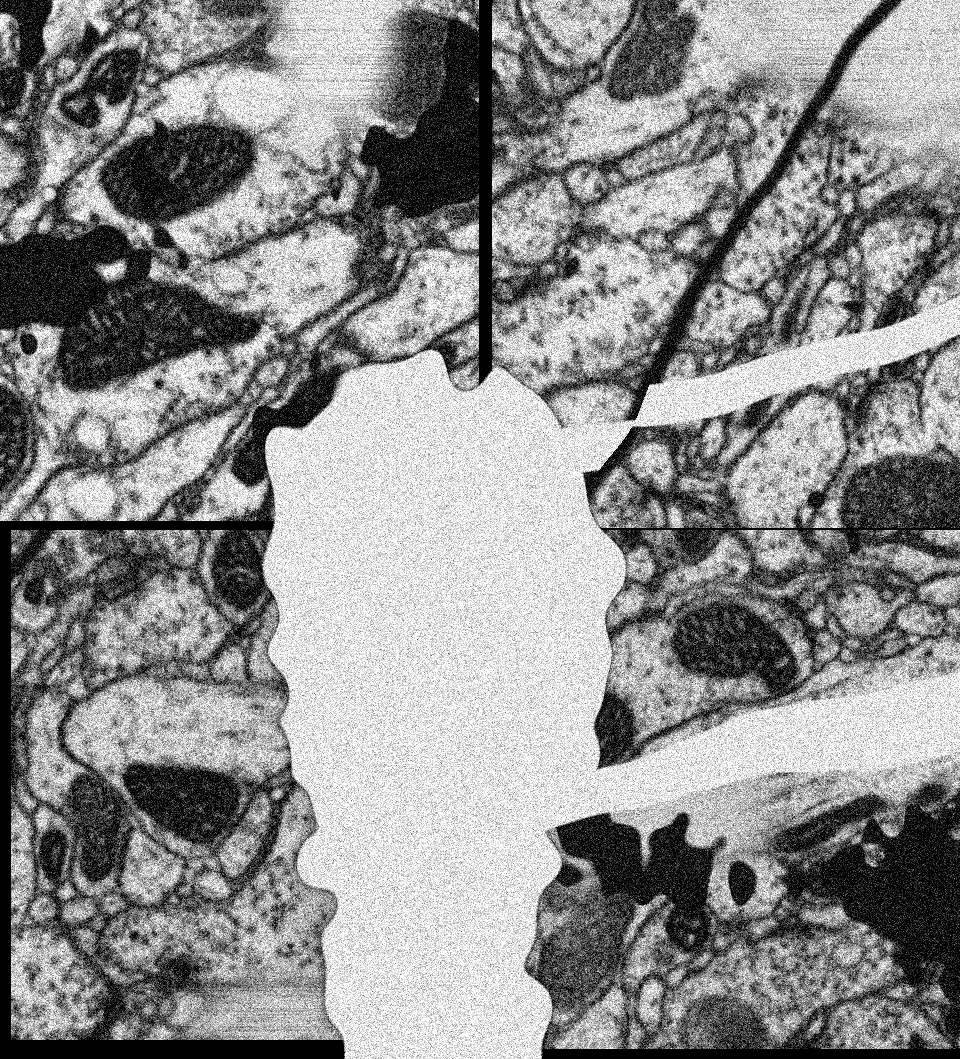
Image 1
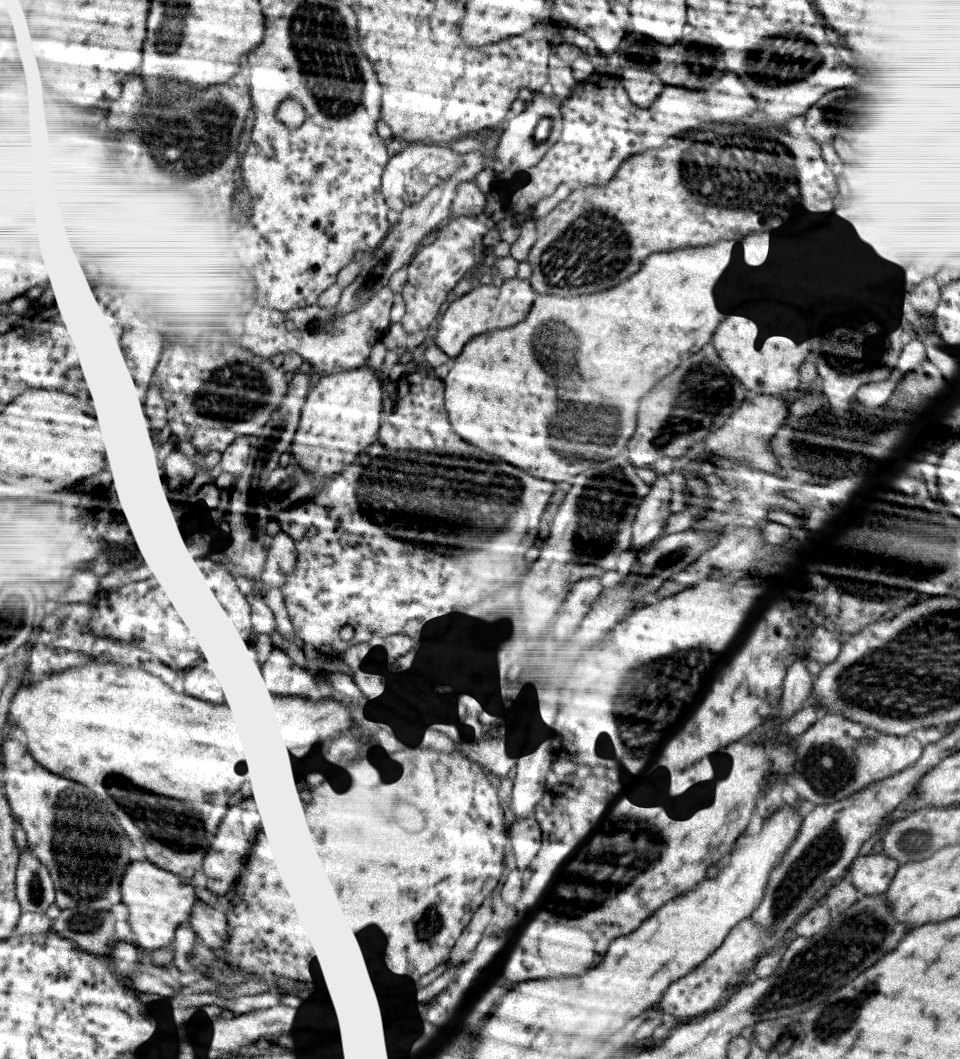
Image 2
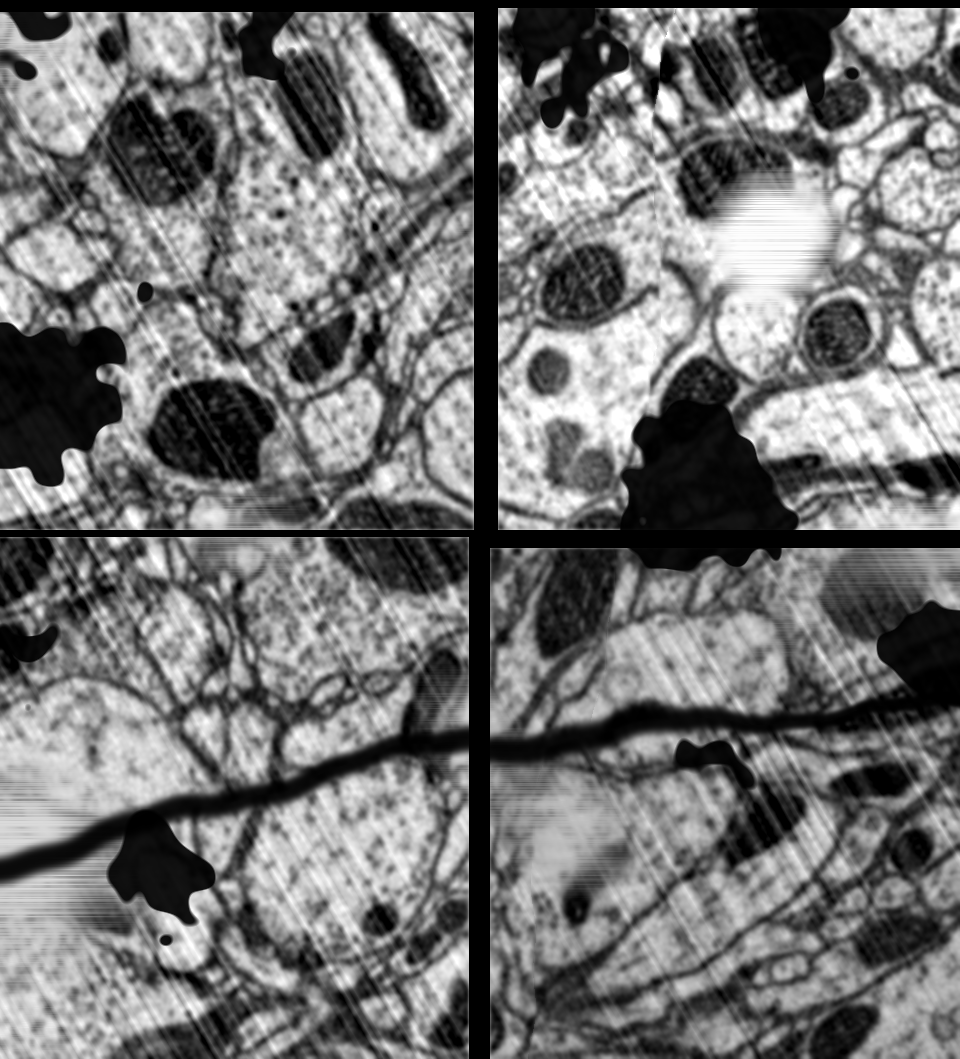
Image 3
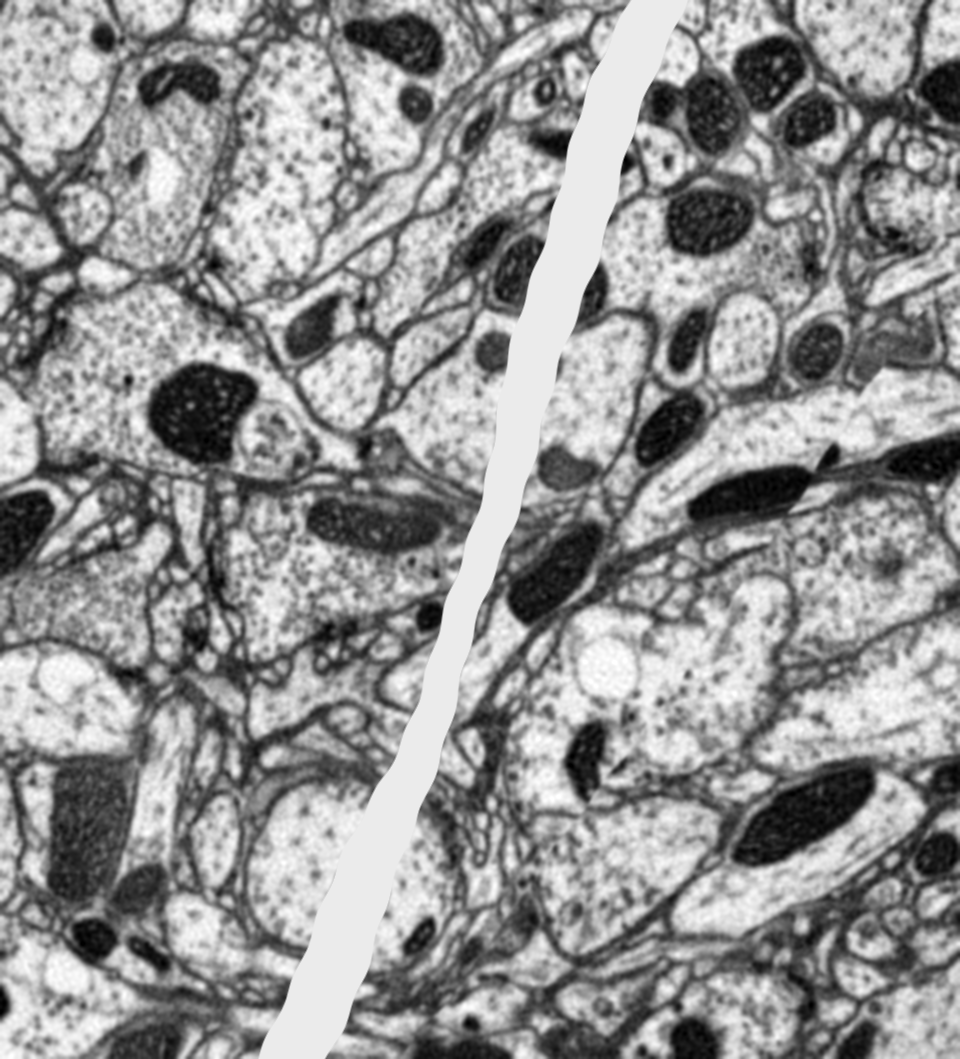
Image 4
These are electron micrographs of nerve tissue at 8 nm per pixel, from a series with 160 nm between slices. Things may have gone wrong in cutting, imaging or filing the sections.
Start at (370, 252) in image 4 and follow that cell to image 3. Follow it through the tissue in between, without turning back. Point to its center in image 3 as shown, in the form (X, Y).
(388, 292)

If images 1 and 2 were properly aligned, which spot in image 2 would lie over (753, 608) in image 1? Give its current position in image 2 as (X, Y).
(769, 125)

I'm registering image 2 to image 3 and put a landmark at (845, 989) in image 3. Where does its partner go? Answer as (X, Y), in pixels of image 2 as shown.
(836, 978)

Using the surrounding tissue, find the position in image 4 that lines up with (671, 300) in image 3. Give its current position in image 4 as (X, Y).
(662, 323)

